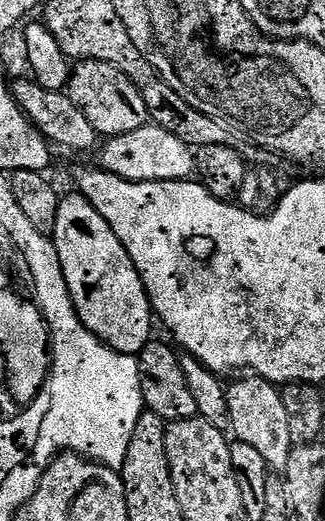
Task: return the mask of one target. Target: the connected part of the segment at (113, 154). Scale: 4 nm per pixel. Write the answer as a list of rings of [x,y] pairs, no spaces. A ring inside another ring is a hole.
[[[146,125],[131,133],[106,138],[96,152],[100,170],[115,173],[127,181],[146,183],[147,181],[192,180],[197,170],[194,148],[188,147],[175,133],[156,125]],[[101,151],[101,152],[100,152]],[[98,154],[98,155],[97,155]]]

